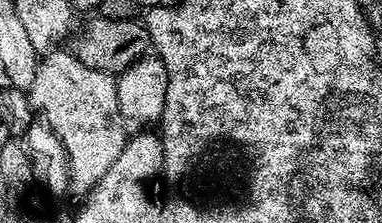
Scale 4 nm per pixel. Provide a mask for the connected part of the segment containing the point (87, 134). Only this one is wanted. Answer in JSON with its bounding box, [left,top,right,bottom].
[27,51,126,199]

